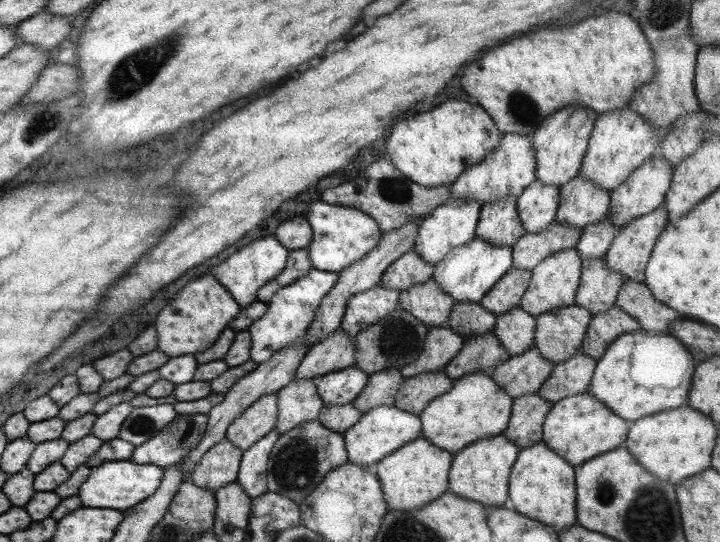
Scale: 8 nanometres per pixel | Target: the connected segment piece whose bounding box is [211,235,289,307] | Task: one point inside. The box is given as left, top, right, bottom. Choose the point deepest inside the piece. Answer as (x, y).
(243, 272)

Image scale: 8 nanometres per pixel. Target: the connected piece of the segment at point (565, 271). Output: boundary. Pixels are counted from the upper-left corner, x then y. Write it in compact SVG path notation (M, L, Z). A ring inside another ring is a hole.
M574 248L559 250L547 256L531 269L530 279L525 292L521 295L519 307L535 318L543 312L573 305L575 291L579 286L581 264L581 257Z

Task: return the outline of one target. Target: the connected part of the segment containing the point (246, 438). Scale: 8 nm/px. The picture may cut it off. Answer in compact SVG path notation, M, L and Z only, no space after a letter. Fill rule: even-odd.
M276 393L265 394L247 407L227 427L225 439L244 452L274 428L277 416Z

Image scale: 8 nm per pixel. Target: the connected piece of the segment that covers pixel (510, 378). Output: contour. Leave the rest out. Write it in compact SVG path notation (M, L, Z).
M531 346L519 355L508 357L488 373L497 387L514 399L538 392L554 365Z

